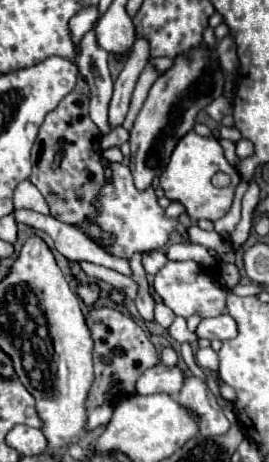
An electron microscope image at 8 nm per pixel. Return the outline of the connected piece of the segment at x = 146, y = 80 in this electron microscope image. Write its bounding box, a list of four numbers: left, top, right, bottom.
[123,63,159,131]

